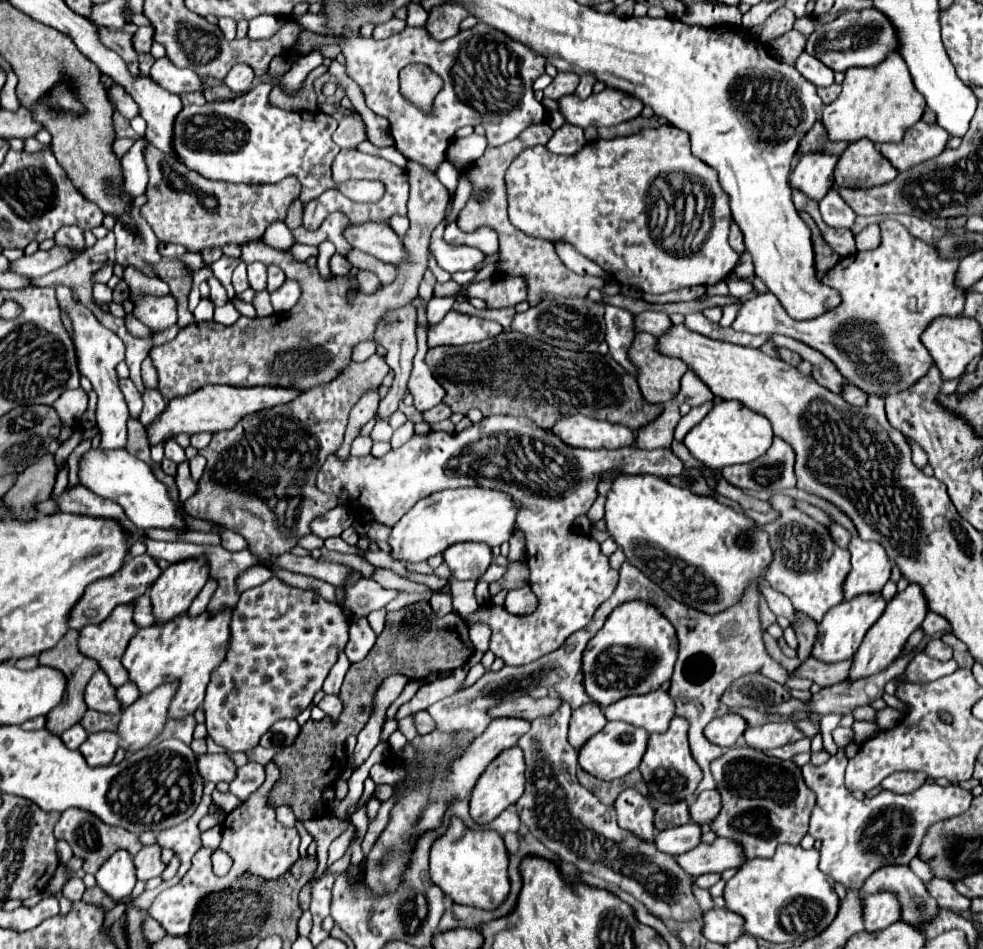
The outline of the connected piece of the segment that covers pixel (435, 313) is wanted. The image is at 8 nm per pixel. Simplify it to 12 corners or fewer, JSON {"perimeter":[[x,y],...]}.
{"perimeter":[[432,297],[428,301],[428,323],[438,325],[452,309],[456,297]]}

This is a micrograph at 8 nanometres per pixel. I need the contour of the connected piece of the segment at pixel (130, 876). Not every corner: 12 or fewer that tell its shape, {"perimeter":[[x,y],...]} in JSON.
{"perimeter":[[116,851],[96,873],[98,885],[116,901],[136,885],[128,851]]}

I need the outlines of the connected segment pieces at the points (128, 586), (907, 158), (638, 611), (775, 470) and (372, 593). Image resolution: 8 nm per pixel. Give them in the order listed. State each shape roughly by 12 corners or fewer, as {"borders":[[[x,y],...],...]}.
{"borders":[[[150,555],[86,587],[68,615],[70,629],[102,623],[160,575]],[[918,121],[880,153],[898,171],[946,149],[948,131]],[[622,603],[588,641],[584,689],[606,709],[670,681],[678,637]],[[774,437],[760,459],[724,467],[740,489],[778,491],[796,485],[790,443]],[[374,579],[346,587],[344,613],[358,617],[386,607],[398,597]]]}

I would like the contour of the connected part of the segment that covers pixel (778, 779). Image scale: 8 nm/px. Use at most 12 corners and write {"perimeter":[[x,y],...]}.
{"perimeter":[[732,747],[710,763],[710,827],[772,857],[806,835],[816,797],[798,765]]}

